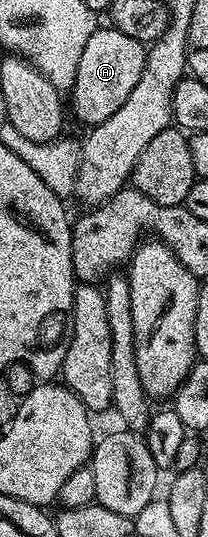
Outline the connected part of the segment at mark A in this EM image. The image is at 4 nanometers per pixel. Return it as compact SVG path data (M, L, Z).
M112 25L98 26L91 37L87 37L87 46L83 49L83 57L79 57L79 69L75 73L75 81L71 88L73 95L73 107L71 103L71 115L84 125L96 125L107 121L123 101L127 101L131 89L135 89L135 84L139 81L139 73L143 73L143 65L147 54L146 44L135 41L135 37L127 37L127 33L119 33L119 29Z

